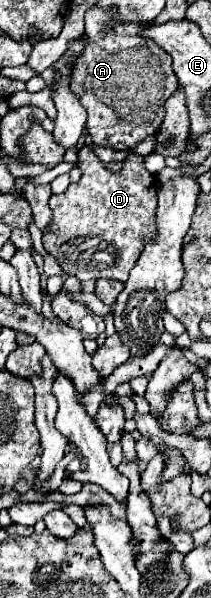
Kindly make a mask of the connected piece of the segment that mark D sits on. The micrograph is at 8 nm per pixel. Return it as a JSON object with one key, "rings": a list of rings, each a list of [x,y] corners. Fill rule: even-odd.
{"rings":[[[88,146],[78,151],[78,160],[83,177],[71,183],[65,193],[51,195],[53,221],[49,233],[43,235],[45,251],[55,257],[67,275],[75,275],[79,281],[101,277],[127,281],[145,243],[157,235],[157,227],[153,227],[157,181],[143,167],[139,155],[129,155],[127,167],[117,173],[109,173]]]}

